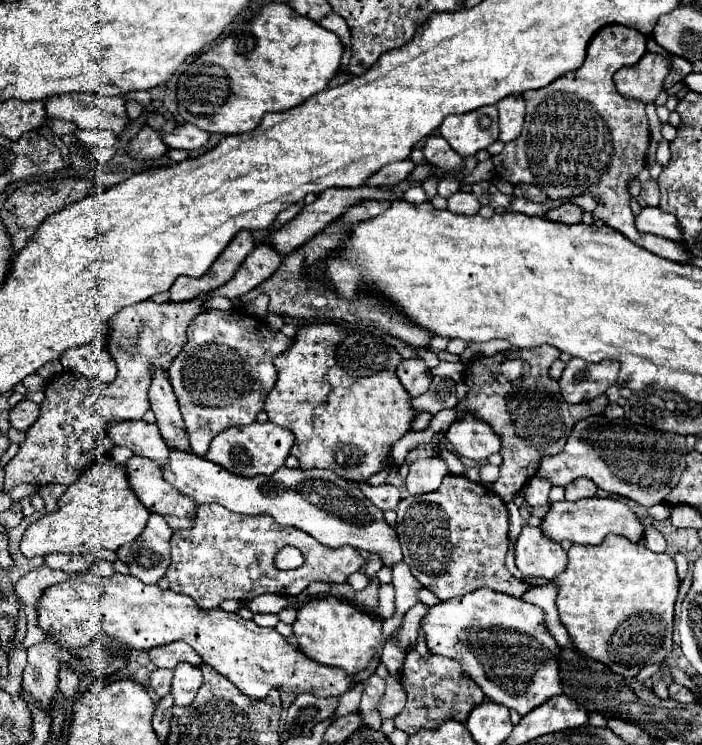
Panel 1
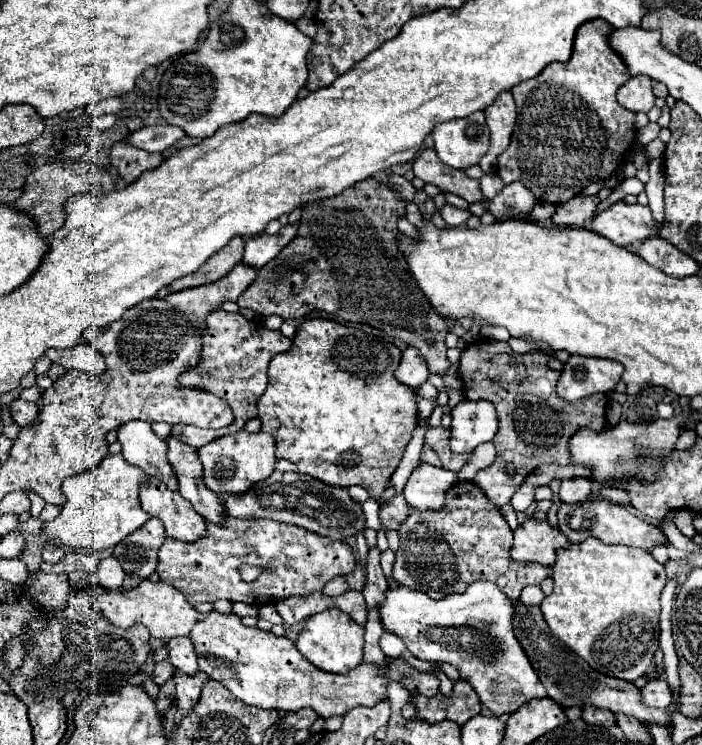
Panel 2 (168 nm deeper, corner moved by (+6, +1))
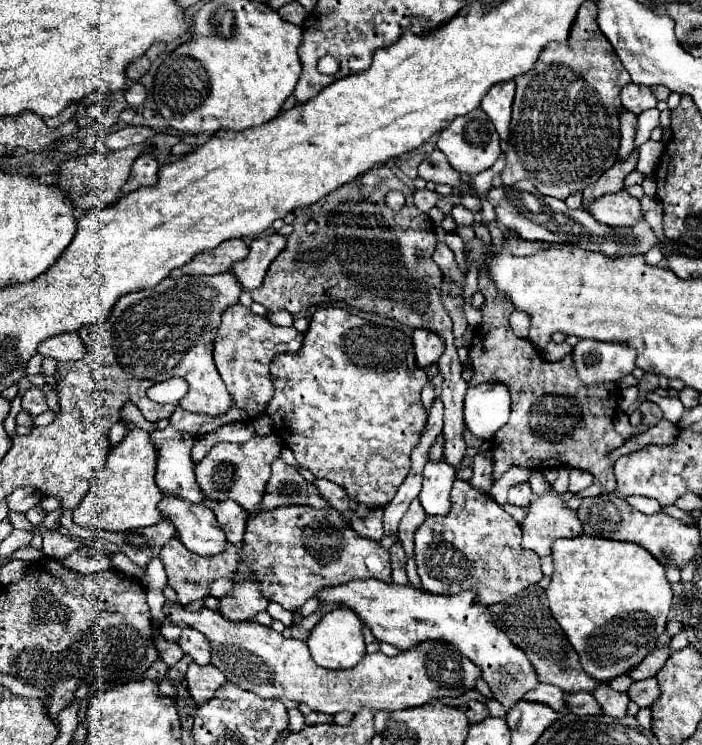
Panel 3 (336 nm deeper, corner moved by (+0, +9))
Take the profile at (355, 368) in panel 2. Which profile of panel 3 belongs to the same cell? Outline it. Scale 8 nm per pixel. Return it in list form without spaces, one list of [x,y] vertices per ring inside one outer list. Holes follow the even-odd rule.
[[[319,308],[309,320],[309,330],[305,332],[303,346],[297,352],[279,354],[271,362],[271,380],[275,386],[275,394],[273,394],[271,402],[267,404],[267,414],[273,420],[275,432],[283,438],[285,446],[291,448],[299,466],[309,468],[315,478],[327,478],[327,480],[343,486],[347,490],[349,498],[353,498],[361,504],[367,504],[367,506],[371,504],[369,508],[383,508],[393,500],[397,488],[401,486],[401,482],[409,474],[409,454],[415,448],[419,434],[427,422],[427,412],[425,412],[421,398],[419,398],[423,386],[427,384],[427,374],[425,374],[425,370],[417,368],[417,364],[413,360],[415,354],[413,354],[413,344],[411,344],[411,332],[413,332],[411,328],[407,328],[395,320],[383,318],[381,322],[371,322],[371,320],[363,320],[359,316],[353,316],[341,308]]]

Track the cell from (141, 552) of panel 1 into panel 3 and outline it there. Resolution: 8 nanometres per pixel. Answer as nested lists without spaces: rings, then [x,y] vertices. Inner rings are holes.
[[[161,520],[147,528],[137,530],[125,530],[107,534],[107,540],[119,546],[119,552],[127,554],[137,566],[147,568],[147,564],[159,556],[159,550],[167,540],[175,536],[175,526],[169,520]]]

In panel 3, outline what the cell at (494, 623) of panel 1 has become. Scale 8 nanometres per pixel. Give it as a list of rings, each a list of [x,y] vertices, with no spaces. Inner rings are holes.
[[[353,580],[327,590],[317,596],[321,602],[339,602],[355,610],[377,640],[389,642],[403,650],[429,640],[443,640],[453,644],[463,656],[467,656],[479,670],[483,680],[489,684],[493,698],[511,710],[529,690],[539,684],[537,672],[521,648],[517,648],[507,634],[493,622],[493,614],[487,606],[477,602],[475,590],[463,590],[453,596],[431,594],[427,590],[409,584],[385,584],[381,580]]]

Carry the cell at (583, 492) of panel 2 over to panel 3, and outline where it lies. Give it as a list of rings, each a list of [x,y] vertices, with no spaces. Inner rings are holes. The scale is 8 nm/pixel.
[[[571,468],[571,472],[569,472],[569,492],[577,494],[577,492],[585,490],[591,484],[593,484],[593,476],[587,470]]]

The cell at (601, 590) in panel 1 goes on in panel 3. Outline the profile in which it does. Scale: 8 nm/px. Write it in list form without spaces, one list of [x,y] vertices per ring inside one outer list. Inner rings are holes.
[[[585,534],[577,538],[559,538],[553,542],[551,550],[555,572],[547,588],[549,608],[553,618],[567,634],[569,642],[579,652],[583,670],[587,670],[587,674],[601,682],[609,682],[611,678],[627,674],[629,670],[639,666],[645,656],[653,652],[667,624],[673,592],[669,580],[665,578],[665,566],[639,544],[603,540]]]

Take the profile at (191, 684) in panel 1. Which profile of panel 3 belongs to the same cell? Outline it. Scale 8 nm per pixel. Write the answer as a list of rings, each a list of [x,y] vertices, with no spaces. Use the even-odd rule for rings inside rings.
[[[195,662],[189,664],[189,670],[187,670],[187,690],[191,694],[191,698],[197,702],[197,704],[203,704],[205,700],[213,698],[215,690],[219,686],[223,686],[225,676],[221,670],[217,670],[213,664],[207,664],[207,666],[197,666]]]

